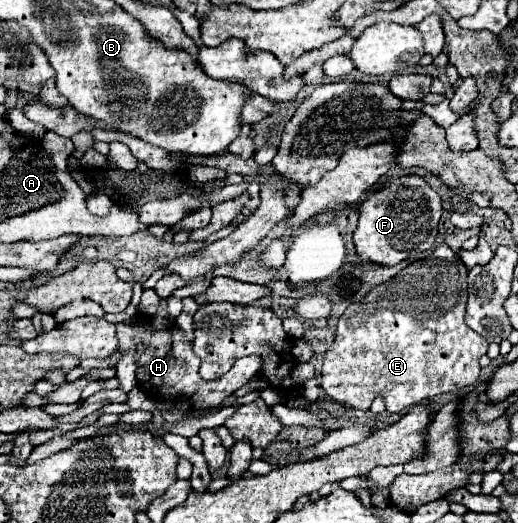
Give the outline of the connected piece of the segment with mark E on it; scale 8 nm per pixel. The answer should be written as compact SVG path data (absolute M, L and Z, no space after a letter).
M446 244L436 246L430 256L412 262L400 270L394 278L378 288L372 288L366 298L356 300L346 308L338 318L336 338L330 350L324 356L322 366L322 388L336 402L358 408L362 412L370 410L370 404L376 394L384 396L388 412L400 412L412 404L418 404L426 398L458 392L474 384L480 376L480 356L486 354L488 342L478 336L464 322L466 310L466 274L468 268Z

